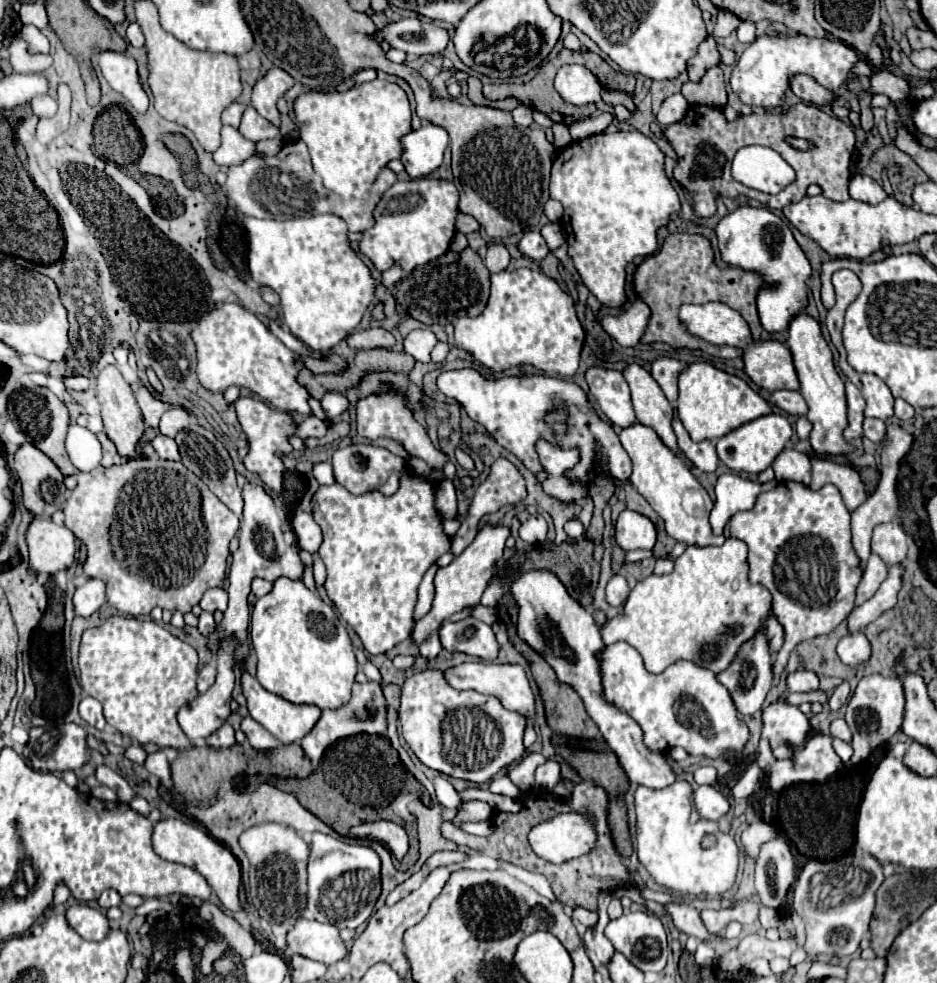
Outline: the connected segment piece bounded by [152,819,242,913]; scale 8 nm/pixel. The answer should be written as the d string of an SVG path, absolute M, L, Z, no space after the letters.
M162 819L160 823L156 823L154 827L154 835L152 835L152 845L154 851L172 863L182 863L186 867L196 869L212 887L212 891L218 895L220 903L236 913L242 911L240 899L238 899L238 889L240 889L240 865L236 861L236 857L230 853L230 849L226 849L224 845L220 845L216 839L212 839L204 829L180 821L180 819Z

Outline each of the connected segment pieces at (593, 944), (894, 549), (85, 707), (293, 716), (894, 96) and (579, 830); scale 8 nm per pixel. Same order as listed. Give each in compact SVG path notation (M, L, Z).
M600 905L600 911L598 911L598 925L594 929L588 929L586 935L583 937L584 948L590 957L594 967L600 965L608 965L608 961L612 959L612 953L616 951L614 945L608 941L608 937L604 935L604 927L608 925L608 913L604 911L604 907Z
M882 523L874 529L872 535L872 553L880 555L886 565L894 565L906 559L906 533L904 529L894 523Z
M84 697L82 699L80 715L88 725L92 725L96 729L104 729L106 727L106 719L102 715L102 705L94 697Z
M242 673L242 691L248 699L248 711L250 715L262 725L266 727L278 741L282 741L284 745L290 745L290 743L296 743L300 741L302 737L306 737L312 727L316 725L316 721L320 719L320 709L316 705L294 705L274 693L268 693L252 675L248 673Z
M880 69L872 79L870 79L870 95L878 95L884 93L888 95L894 103L896 101L904 101L908 97L908 81L904 77L898 77L894 73L890 73L888 69Z
M582 813L558 815L534 827L528 839L538 857L550 863L562 863L586 855L594 847L594 819Z

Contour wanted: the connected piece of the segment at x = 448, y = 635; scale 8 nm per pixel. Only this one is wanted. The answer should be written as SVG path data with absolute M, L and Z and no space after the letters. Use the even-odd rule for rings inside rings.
M466 617L458 623L444 623L440 641L448 651L460 651L484 661L494 661L498 657L498 643L492 627L474 617Z

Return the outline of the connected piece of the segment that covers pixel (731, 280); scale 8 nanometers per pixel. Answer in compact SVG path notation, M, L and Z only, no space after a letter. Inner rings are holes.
M670 233L662 249L656 255L644 259L634 271L632 287L636 295L650 307L652 313L642 343L668 343L674 349L700 349L722 359L740 357L742 349L738 347L704 345L700 343L698 337L692 337L678 321L678 307L684 303L708 303L708 301L726 303L746 319L746 323L750 325L752 339L758 341L762 333L762 325L756 313L756 289L760 289L762 285L764 285L762 279L750 271L736 269L736 267L720 269L714 263L714 253L706 237L688 235L688 233Z

